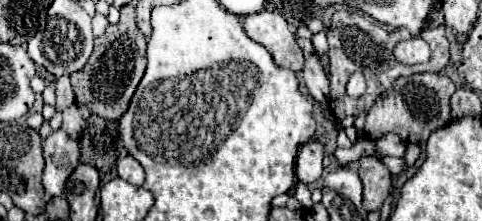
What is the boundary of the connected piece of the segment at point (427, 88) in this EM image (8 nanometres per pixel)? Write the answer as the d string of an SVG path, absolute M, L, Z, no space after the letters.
M413 74L407 78L397 78L393 86L383 92L367 112L365 134L371 140L377 140L385 132L395 132L407 144L425 144L435 128L445 126L451 120L449 100L455 90L457 88L451 78L443 74Z

